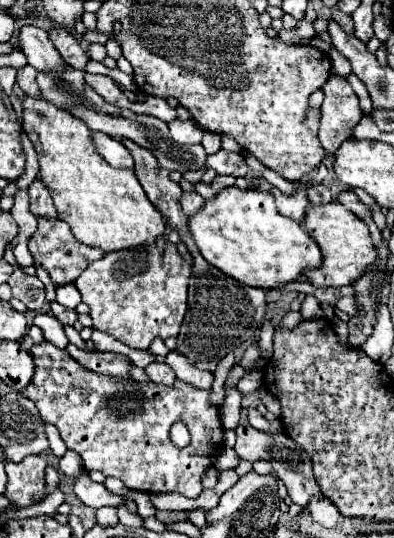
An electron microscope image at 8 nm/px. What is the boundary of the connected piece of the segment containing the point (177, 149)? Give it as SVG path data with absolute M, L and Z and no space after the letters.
M67 68L61 74L55 72L39 72L37 74L37 84L41 94L53 102L59 108L65 108L69 114L73 114L75 118L81 118L91 130L101 130L105 134L113 134L119 138L131 138L135 144L147 148L163 168L167 170L177 170L177 172L187 172L187 170L201 170L207 168L205 160L207 154L203 150L201 144L193 144L193 146L183 146L171 140L169 128L163 120L151 116L151 114L135 114L131 110L121 110L111 106L109 102L105 102L85 80L83 80L83 72L75 70L75 68Z

